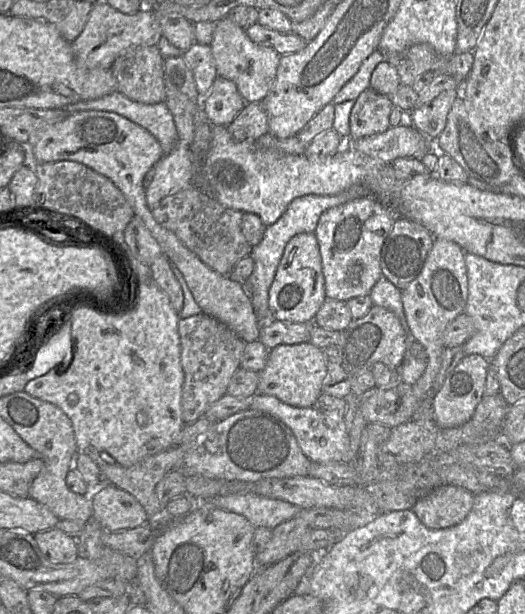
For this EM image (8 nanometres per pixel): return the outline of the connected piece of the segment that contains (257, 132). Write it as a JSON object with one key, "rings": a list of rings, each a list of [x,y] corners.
{"rings":[[[262,102],[247,103],[227,129],[237,141],[256,140],[267,134],[268,115]]]}

